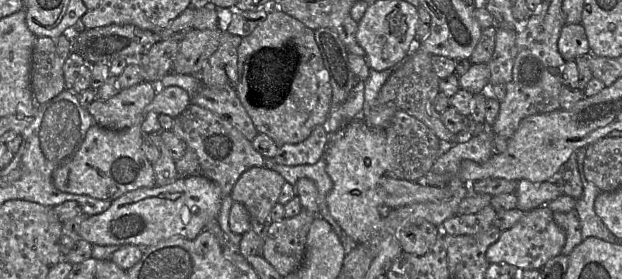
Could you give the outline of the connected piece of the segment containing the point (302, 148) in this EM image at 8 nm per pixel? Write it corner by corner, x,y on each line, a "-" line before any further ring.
326,124
319,125
304,141
285,144
278,148
278,153
273,160
285,166
313,165
324,156
327,146

